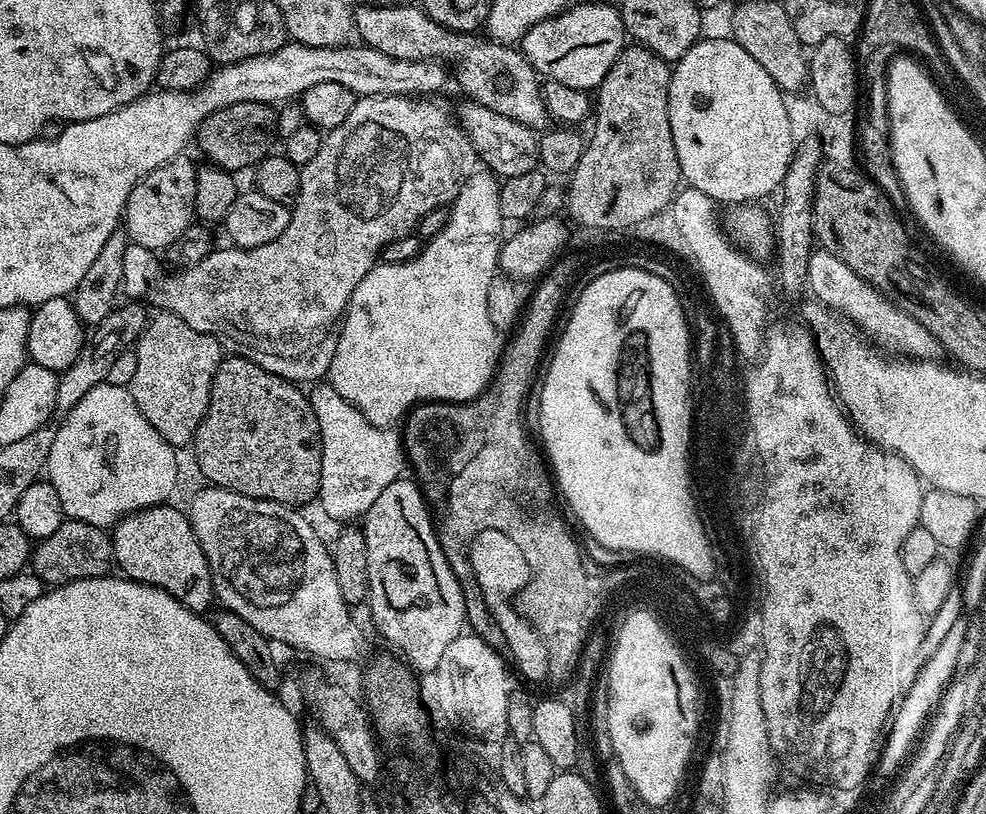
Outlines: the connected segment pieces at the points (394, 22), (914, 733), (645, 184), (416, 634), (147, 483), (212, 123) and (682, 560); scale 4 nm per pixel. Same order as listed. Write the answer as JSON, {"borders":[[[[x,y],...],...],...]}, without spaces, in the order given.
{"borders":[[[[409,2],[406,6],[382,6],[381,4],[366,4],[360,8],[356,8],[353,11],[353,27],[357,37],[360,36],[359,40],[365,47],[372,48],[376,50],[382,50],[382,54],[390,54],[390,58],[406,58],[407,60],[443,60],[451,61],[457,60],[460,65],[457,66],[456,72],[454,68],[454,80],[460,83],[460,88],[465,92],[463,94],[469,101],[480,104],[484,108],[489,108],[490,110],[497,112],[498,114],[505,115],[506,118],[510,118],[514,122],[524,123],[527,128],[533,130],[540,130],[549,123],[550,117],[548,114],[548,108],[544,105],[544,98],[542,95],[542,80],[541,77],[534,71],[530,66],[530,62],[524,57],[523,51],[519,47],[510,44],[500,44],[497,40],[491,38],[483,38],[484,40],[479,40],[479,35],[469,34],[466,32],[452,32],[446,26],[442,26],[438,22],[434,22],[434,18],[430,18],[428,13],[424,11],[423,7],[417,6],[415,8],[415,3]]],[[[961,618],[954,622],[954,626],[943,636],[938,648],[920,665],[920,672],[914,678],[910,690],[904,693],[902,699],[894,709],[894,715],[886,728],[886,735],[882,740],[882,747],[876,757],[874,768],[892,768],[899,773],[905,761],[912,752],[926,721],[932,716],[935,706],[945,695],[944,687],[951,682],[952,676],[957,675],[956,663],[958,654],[962,650],[962,642],[966,642],[966,630],[969,621]]],[[[633,43],[625,47],[610,74],[602,78],[594,92],[594,120],[596,129],[587,137],[586,147],[578,166],[566,184],[567,219],[584,228],[626,228],[632,230],[636,223],[659,216],[675,200],[682,184],[678,154],[674,150],[674,134],[670,130],[668,91],[672,68],[669,61],[658,58],[649,48]]],[[[399,478],[398,480],[391,482],[386,486],[382,494],[378,495],[374,504],[370,506],[367,513],[362,517],[362,531],[366,544],[366,561],[367,569],[369,570],[369,582],[368,582],[368,594],[366,599],[366,607],[372,611],[372,620],[376,623],[376,632],[389,644],[391,651],[395,653],[399,659],[403,660],[413,673],[425,674],[432,673],[435,670],[435,666],[438,665],[442,654],[446,651],[446,646],[449,646],[450,642],[461,636],[461,633],[465,631],[464,626],[464,592],[460,589],[462,586],[461,581],[456,578],[452,572],[450,565],[447,562],[447,558],[443,556],[443,551],[440,548],[439,538],[436,533],[436,525],[433,521],[433,514],[430,511],[429,503],[425,500],[424,493],[421,491],[421,487],[415,479]]],[[[107,382],[94,386],[94,390],[90,390],[90,394],[82,394],[82,398],[78,398],[75,406],[72,407],[67,416],[63,417],[59,423],[54,434],[54,446],[50,446],[50,454],[48,455],[46,465],[46,479],[48,483],[54,486],[54,490],[58,490],[58,498],[62,498],[62,510],[67,519],[86,522],[95,528],[108,530],[116,525],[121,518],[130,515],[131,512],[137,512],[155,504],[163,504],[173,499],[171,496],[172,491],[176,488],[177,449],[167,444],[162,438],[162,434],[158,434],[158,430],[154,430],[154,426],[150,426],[150,422],[146,422],[142,410],[138,410],[138,406],[134,402],[134,398],[128,388],[114,386]]],[[[238,102],[212,112],[198,126],[194,137],[195,147],[200,147],[203,159],[227,172],[239,173],[239,168],[251,169],[269,155],[268,148],[274,141],[276,114],[269,105],[258,102]]],[[[616,266],[608,273],[595,276],[581,290],[568,323],[563,325],[551,349],[543,373],[544,385],[540,388],[540,436],[544,439],[543,451],[554,473],[555,483],[563,487],[566,502],[574,505],[574,514],[582,518],[582,526],[587,526],[590,534],[597,536],[598,542],[613,544],[614,550],[661,552],[662,558],[671,558],[678,562],[678,566],[692,568],[695,576],[708,576],[708,572],[712,572],[712,560],[708,560],[708,554],[703,549],[704,536],[700,535],[700,524],[696,524],[696,516],[692,516],[692,504],[688,504],[688,488],[684,488],[684,440],[688,440],[687,387],[692,383],[692,373],[687,369],[688,348],[684,348],[684,334],[690,325],[680,315],[681,307],[675,289],[663,275],[648,273],[644,269]]]]}

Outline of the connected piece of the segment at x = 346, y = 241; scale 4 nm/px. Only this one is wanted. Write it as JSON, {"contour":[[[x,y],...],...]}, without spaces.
{"contour":[[[410,96],[359,97],[355,106],[350,110],[350,114],[346,114],[346,122],[342,122],[342,126],[331,129],[321,139],[318,154],[314,154],[314,158],[310,158],[310,162],[306,162],[300,168],[300,189],[290,208],[292,217],[286,230],[282,230],[282,234],[278,234],[278,238],[274,238],[274,242],[266,242],[266,246],[254,246],[253,248],[217,247],[209,252],[206,258],[202,258],[202,262],[198,262],[194,266],[168,271],[161,261],[161,265],[156,261],[157,253],[153,249],[129,242],[122,259],[122,278],[119,291],[123,295],[128,295],[125,297],[129,301],[147,302],[153,309],[173,312],[178,318],[182,318],[182,322],[186,322],[186,326],[194,326],[194,330],[213,336],[225,353],[244,356],[250,362],[262,366],[262,370],[280,376],[283,380],[291,380],[297,386],[308,386],[313,382],[323,381],[330,370],[331,359],[334,358],[338,325],[347,310],[348,299],[354,294],[355,287],[358,286],[367,272],[377,265],[381,259],[381,252],[386,246],[390,246],[396,239],[415,233],[421,218],[430,214],[430,210],[451,205],[458,190],[462,190],[468,175],[477,171],[477,154],[474,146],[471,145],[470,138],[460,128],[450,108],[444,104],[439,104],[436,100],[439,99]]]}

